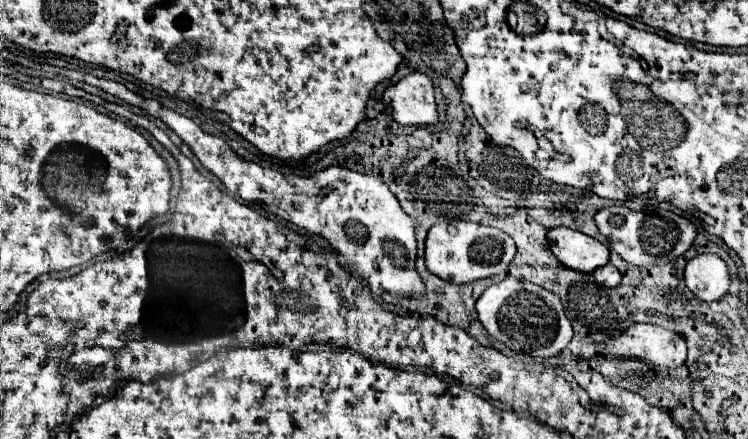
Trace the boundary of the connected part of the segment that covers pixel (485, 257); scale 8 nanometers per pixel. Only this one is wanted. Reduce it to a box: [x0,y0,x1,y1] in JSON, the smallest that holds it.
[424,220,516,284]

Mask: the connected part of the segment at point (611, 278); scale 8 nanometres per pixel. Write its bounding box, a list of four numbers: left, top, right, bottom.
[592,264,622,288]

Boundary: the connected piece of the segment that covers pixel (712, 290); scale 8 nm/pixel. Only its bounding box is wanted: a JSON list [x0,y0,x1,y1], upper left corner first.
[684,254,730,302]

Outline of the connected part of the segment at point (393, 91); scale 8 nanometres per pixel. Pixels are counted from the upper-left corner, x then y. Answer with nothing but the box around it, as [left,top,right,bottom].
[382,72,438,126]

